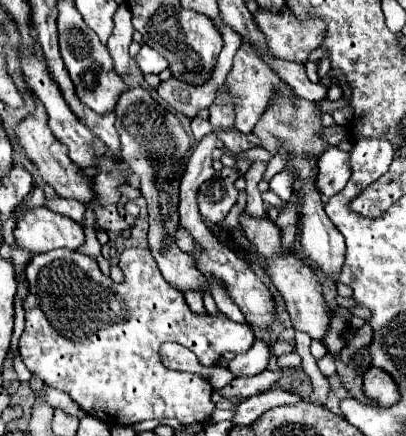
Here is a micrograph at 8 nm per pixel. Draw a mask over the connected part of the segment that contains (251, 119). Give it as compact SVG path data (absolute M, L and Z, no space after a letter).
M247 42L241 44L241 48L237 50L235 60L233 60L233 68L231 68L231 72L229 72L227 80L225 80L225 86L233 96L237 96L237 106L235 106L237 122L235 122L235 128L239 132L245 132L245 134L249 134L253 130L253 126L257 124L259 116L267 108L269 98L273 96L273 90L281 90L287 96L291 94L291 88L287 88L287 84L277 78L277 74L261 60L261 54L253 52Z

